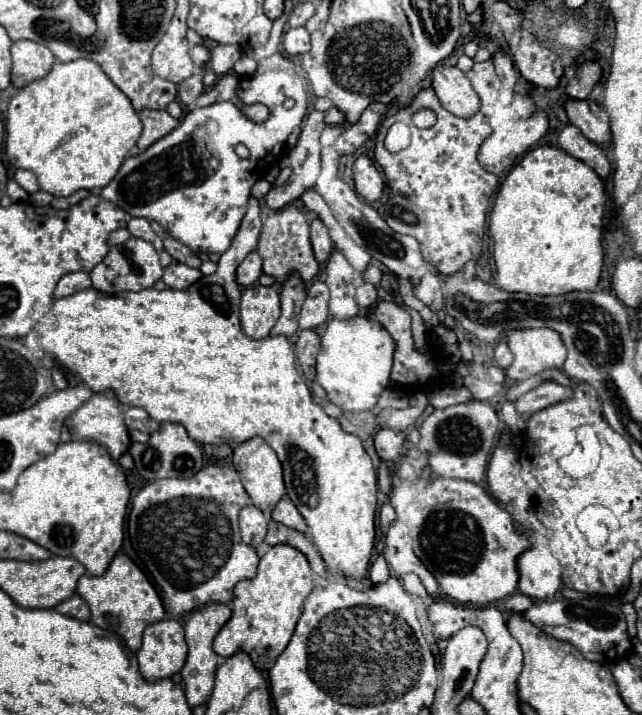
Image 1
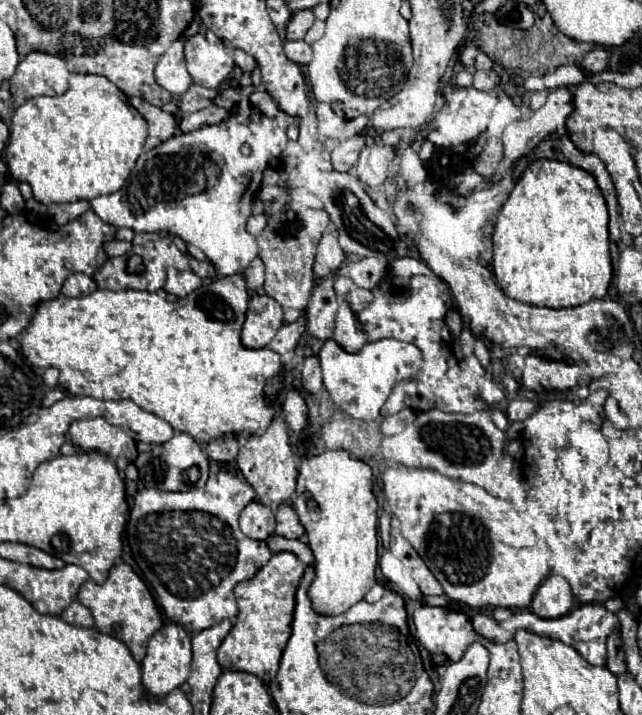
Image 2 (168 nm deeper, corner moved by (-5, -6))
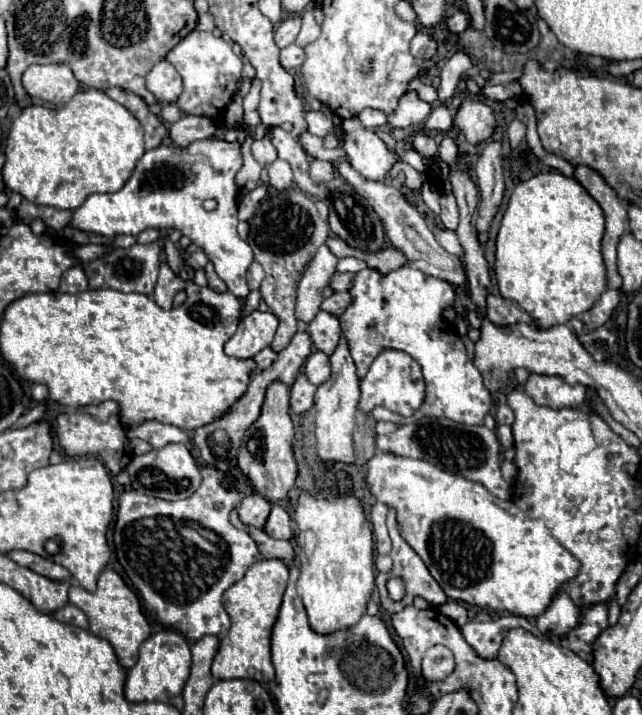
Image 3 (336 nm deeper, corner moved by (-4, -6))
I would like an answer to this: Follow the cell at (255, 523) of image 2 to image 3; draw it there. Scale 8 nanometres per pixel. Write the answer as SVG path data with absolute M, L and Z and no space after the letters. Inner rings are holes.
M251 493L251 495L247 495L247 497L241 501L241 505L239 505L239 519L241 519L241 523L245 523L245 525L263 529L265 523L267 523L269 511L271 511L271 503L269 503L267 499L263 499L261 495Z

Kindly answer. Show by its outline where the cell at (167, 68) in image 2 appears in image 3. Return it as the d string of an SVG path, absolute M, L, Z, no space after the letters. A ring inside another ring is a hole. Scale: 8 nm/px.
M159 61L147 75L147 89L159 103L173 103L183 91L183 81L169 61Z

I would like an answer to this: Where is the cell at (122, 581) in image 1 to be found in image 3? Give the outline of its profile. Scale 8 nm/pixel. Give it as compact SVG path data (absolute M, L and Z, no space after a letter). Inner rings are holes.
M105 569L99 575L97 591L93 591L93 593L85 591L77 583L71 585L71 589L69 589L69 603L79 607L89 617L89 629L91 629L93 635L97 635L101 639L107 639L113 645L113 649L115 649L115 653L119 657L119 663L125 669L131 669L137 663L139 647L149 637L151 627L149 627L149 623L147 623L147 619L145 619L145 615L141 611L139 597L123 581L123 577L115 569Z

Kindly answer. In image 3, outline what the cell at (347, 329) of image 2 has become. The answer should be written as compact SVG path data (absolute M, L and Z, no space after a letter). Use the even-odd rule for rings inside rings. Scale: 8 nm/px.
M341 337L337 349L331 353L331 377L327 383L319 385L315 393L315 435L317 435L317 455L325 461L343 461L353 463L353 429L355 429L355 413L359 399L359 377L357 369L347 345L347 339Z

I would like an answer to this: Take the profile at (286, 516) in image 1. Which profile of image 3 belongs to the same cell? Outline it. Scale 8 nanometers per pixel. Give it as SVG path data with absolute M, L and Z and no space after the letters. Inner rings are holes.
M273 505L271 515L269 515L267 523L265 523L265 533L275 537L275 539L291 539L291 535L293 535L291 517L283 507Z

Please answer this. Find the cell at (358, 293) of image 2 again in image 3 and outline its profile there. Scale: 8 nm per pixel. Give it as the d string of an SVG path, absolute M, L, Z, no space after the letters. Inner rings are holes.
M343 291L343 293L333 293L331 297L327 297L327 299L323 301L321 309L329 311L329 313L331 313L331 315L335 315L335 317L341 317L341 315L343 315L343 311L345 311L351 303L353 303L351 293L349 293L349 291Z

